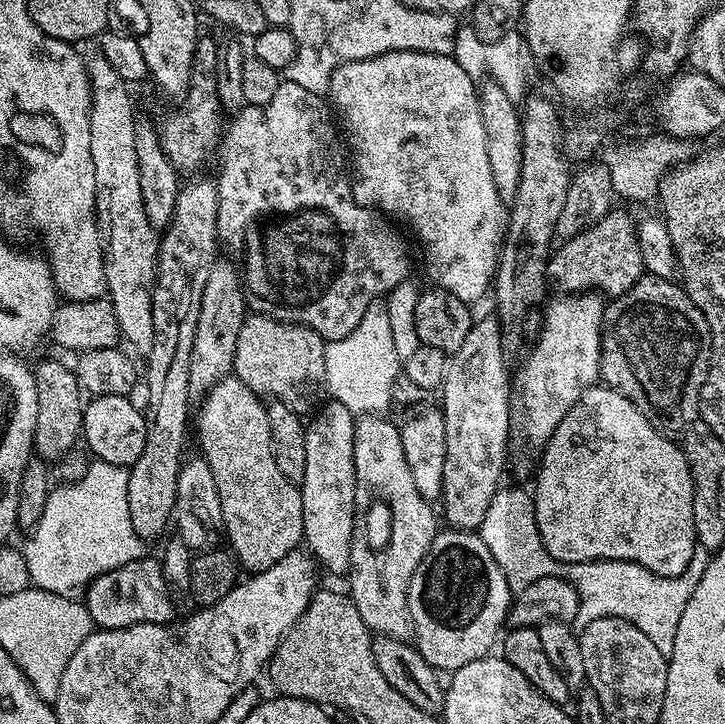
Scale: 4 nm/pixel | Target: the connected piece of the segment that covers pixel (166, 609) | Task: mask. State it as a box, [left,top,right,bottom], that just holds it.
[86,558,176,629]

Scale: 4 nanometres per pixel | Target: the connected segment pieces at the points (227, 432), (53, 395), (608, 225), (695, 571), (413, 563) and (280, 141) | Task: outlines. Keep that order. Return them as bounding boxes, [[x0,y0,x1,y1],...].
[[194,374,304,573],[34,360,85,462],[548,211,645,298],[566,546,709,656],[347,414,438,640],[214,79,412,342]]

